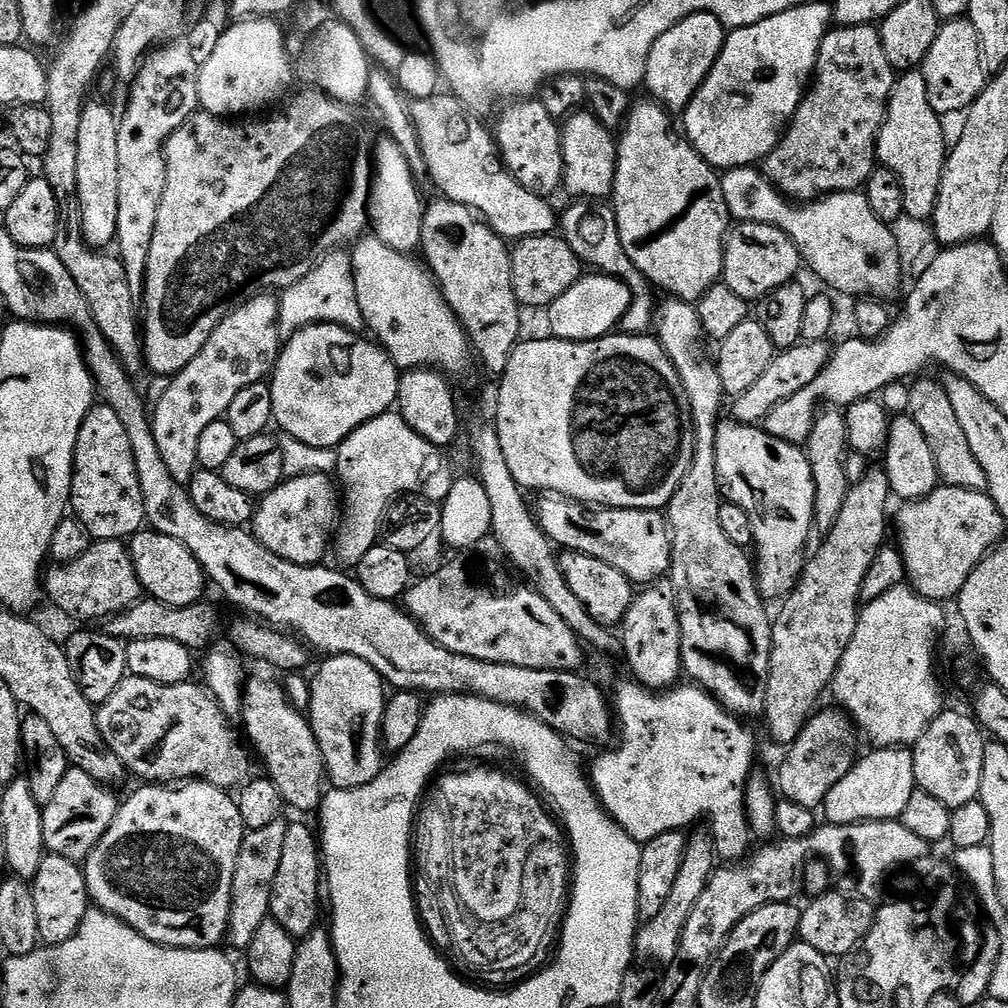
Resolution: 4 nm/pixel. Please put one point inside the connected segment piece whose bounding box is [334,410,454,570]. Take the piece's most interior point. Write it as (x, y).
(371, 461)

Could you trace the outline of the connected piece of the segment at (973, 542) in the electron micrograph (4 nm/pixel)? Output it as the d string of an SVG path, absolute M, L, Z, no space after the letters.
M937 486L929 496L924 496L921 500L909 500L901 508L904 509L897 516L895 513L894 528L895 531L896 528L900 531L898 547L904 559L904 575L911 588L927 600L955 601L978 562L1006 536L1006 522L987 492Z

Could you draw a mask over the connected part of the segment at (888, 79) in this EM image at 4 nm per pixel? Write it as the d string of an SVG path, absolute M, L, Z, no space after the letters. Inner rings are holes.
M859 24L828 31L818 50L810 91L788 121L775 150L762 162L764 176L780 195L793 202L811 202L833 192L863 189L878 164L876 137L897 79L886 62L879 27Z

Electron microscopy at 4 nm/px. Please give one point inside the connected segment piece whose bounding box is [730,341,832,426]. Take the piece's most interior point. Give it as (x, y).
(793, 369)

